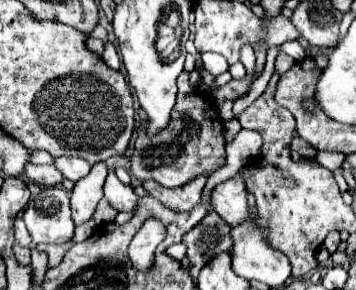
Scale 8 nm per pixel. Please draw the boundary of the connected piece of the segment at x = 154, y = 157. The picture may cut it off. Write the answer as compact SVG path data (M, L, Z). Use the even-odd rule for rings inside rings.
M182 72L178 76L178 98L170 114L168 126L152 138L144 134L144 128L146 128L146 114L138 110L138 128L136 128L138 138L134 142L130 172L142 182L156 180L162 186L178 188L198 176L210 176L212 172L216 172L226 164L226 146L218 108L208 92L194 90L188 84L188 72Z

